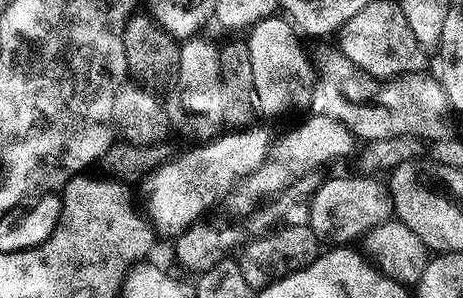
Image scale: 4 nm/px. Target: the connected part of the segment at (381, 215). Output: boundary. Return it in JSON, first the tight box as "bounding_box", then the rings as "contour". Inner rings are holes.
{"bounding_box":[308,176,395,244],"contour":[[[358,176],[362,178],[332,178],[327,177],[309,202],[309,223],[308,225],[317,232],[319,239],[330,241],[330,244],[350,244],[353,240],[361,239],[372,228],[391,221],[395,217],[394,201],[390,195],[389,185],[382,182],[378,176]]]}

